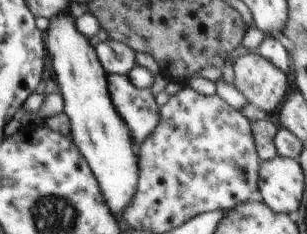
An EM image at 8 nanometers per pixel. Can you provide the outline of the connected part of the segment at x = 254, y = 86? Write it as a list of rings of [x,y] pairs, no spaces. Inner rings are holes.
[[[249,53],[238,58],[233,65],[234,69],[234,86],[248,100],[250,105],[261,108],[264,112],[274,118],[278,108],[284,102],[286,94],[288,94],[288,78],[287,74],[280,71],[270,61],[265,60],[260,55]]]

